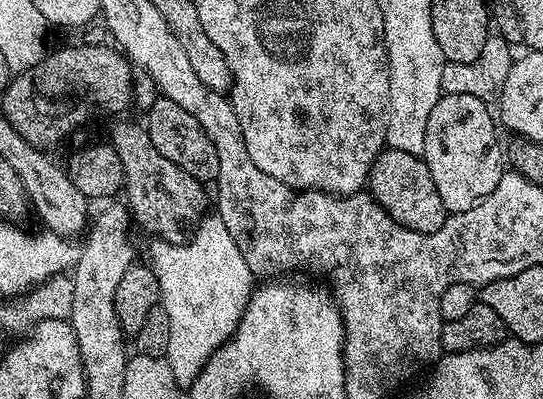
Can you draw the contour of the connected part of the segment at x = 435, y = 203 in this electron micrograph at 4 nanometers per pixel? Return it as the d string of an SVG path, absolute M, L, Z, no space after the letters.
M389 147L383 148L370 168L368 192L380 207L384 207L384 211L388 211L388 215L392 215L392 219L396 219L396 223L400 223L406 229L417 233L435 233L440 231L440 227L444 227L448 216L446 208L444 203L440 203L440 194L436 192L436 183L432 183L432 175L425 161L417 153L401 153Z

